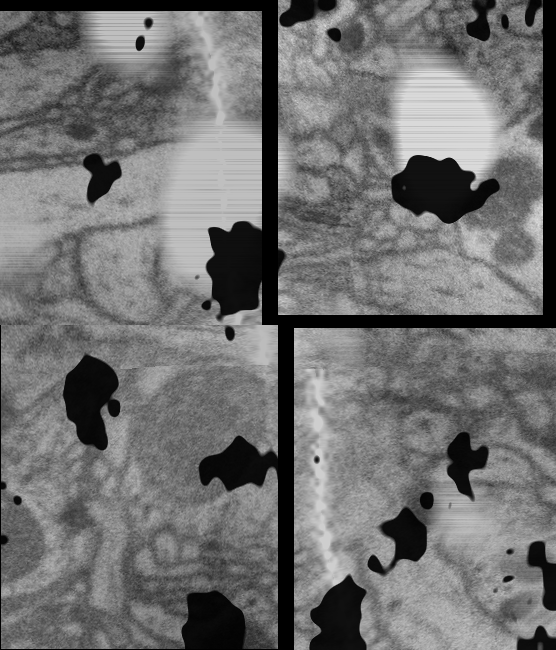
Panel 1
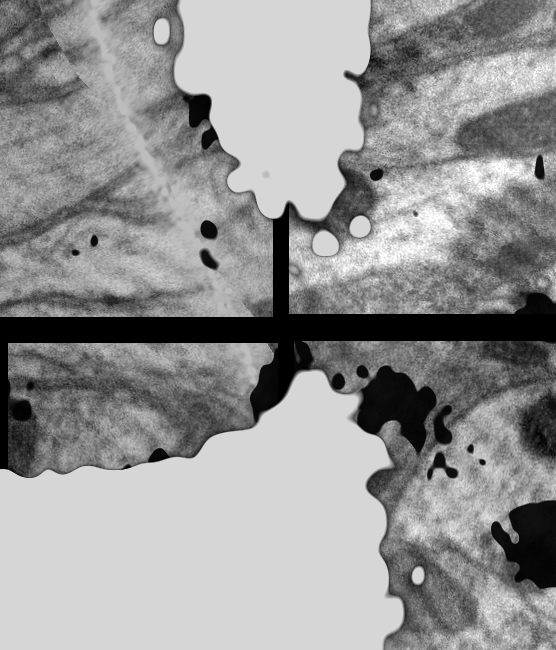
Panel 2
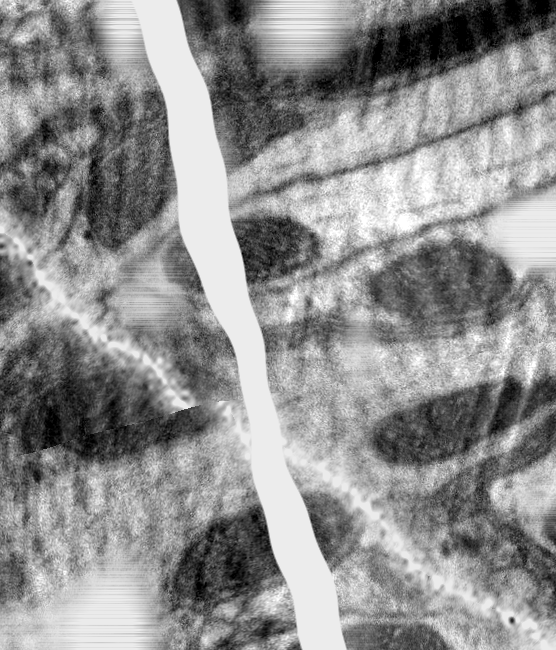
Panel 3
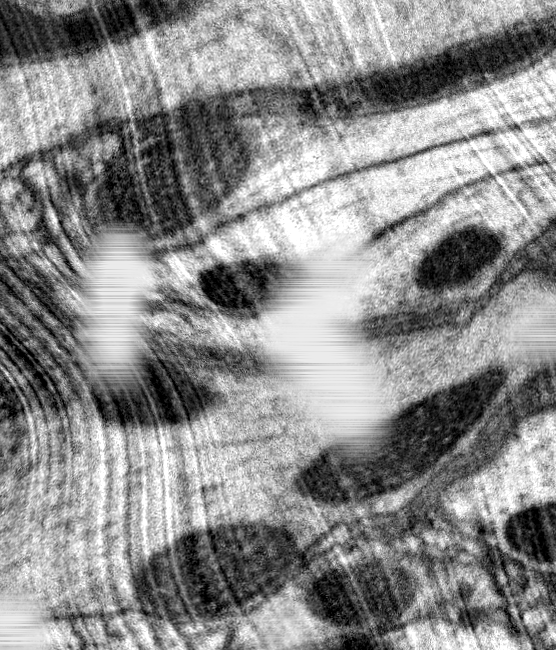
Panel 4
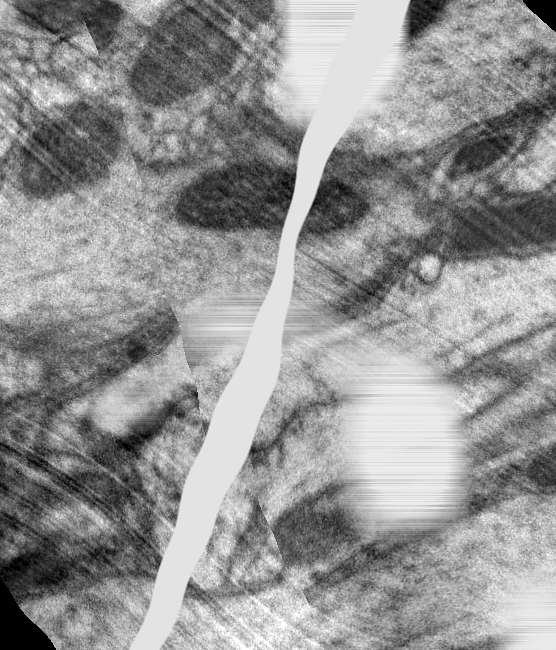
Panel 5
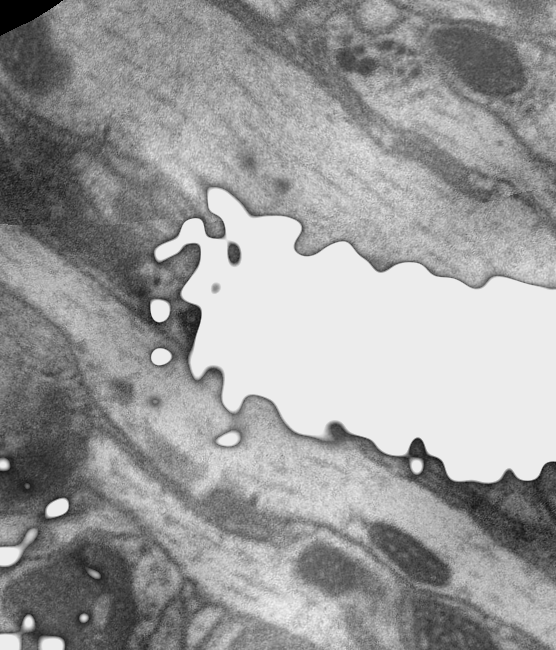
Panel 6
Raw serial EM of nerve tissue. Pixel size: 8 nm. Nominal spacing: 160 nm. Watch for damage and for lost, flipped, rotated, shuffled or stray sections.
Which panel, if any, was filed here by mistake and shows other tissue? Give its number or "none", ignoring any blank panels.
1

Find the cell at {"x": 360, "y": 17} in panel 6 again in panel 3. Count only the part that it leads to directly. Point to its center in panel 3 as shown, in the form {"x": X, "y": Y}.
{"x": 514, "y": 587}

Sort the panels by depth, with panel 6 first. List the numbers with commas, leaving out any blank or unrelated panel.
6, 3, 4, 5, 2

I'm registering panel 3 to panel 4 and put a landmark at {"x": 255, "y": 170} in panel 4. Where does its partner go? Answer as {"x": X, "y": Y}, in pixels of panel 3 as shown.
{"x": 257, "y": 149}

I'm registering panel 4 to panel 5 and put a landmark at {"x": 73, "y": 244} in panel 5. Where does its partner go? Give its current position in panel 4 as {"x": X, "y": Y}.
{"x": 181, "y": 490}

